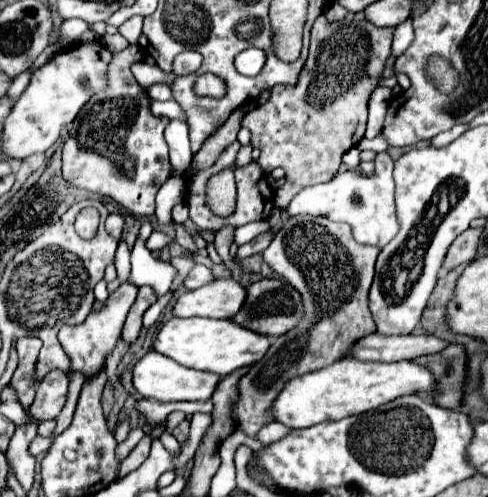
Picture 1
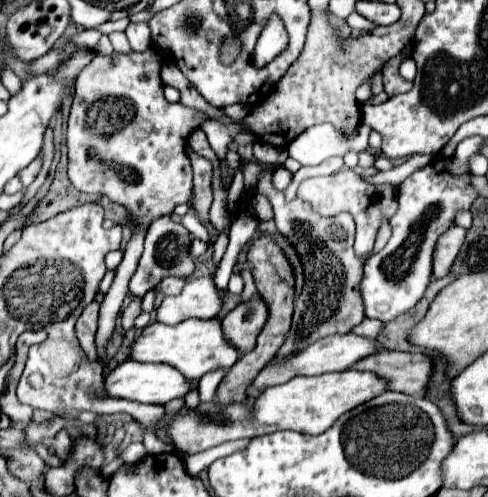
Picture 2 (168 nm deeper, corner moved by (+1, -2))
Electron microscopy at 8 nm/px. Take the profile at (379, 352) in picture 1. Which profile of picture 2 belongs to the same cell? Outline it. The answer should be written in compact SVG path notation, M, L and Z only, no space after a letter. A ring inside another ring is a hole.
M353 333L323 337L315 343L311 343L311 347L305 347L303 351L295 351L295 355L287 355L285 359L277 359L277 357L271 359L259 371L259 375L253 379L253 383L247 387L247 397L259 397L267 387L287 383L291 377L297 377L297 375L321 375L321 373L329 373L329 371L345 371L351 365L355 365L359 359L373 355L377 351L381 351L381 347L377 345L375 339L359 337L359 335L353 335Z

